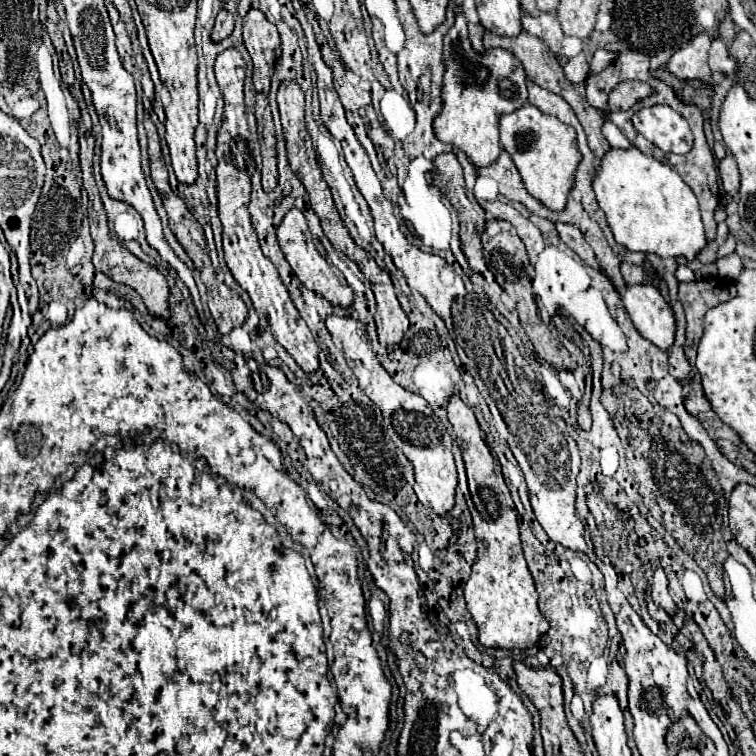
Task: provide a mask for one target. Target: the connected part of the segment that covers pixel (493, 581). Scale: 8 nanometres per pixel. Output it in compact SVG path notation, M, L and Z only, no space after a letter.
M451 396L447 414L465 460L469 492L481 516L479 520L473 522L479 554L477 562L473 564L473 572L465 584L467 610L477 622L479 642L487 648L507 648L507 650L511 648L523 650L535 646L537 640L549 630L549 622L537 608L537 590L521 550L517 510L511 500L509 488L505 486L501 464L497 458L493 458L485 442L485 432L479 428L473 410L459 396Z

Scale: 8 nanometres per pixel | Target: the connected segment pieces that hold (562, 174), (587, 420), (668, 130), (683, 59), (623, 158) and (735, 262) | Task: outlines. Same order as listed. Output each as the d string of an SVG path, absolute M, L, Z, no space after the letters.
M527 104L517 112L505 114L499 120L501 148L509 152L517 166L527 192L553 212L561 212L567 206L567 196L575 184L575 172L581 164L581 152L577 148L575 128L561 122L555 116L543 114L537 106Z
M587 390L583 394L583 398L579 400L579 406L577 406L577 422L583 430L589 430L591 428L591 414L589 414L589 396L591 392Z
M669 106L641 108L633 116L635 128L657 148L671 154L687 154L693 146L689 122Z
M697 36L693 38L685 48L677 50L669 64L667 70L671 74L675 74L677 78L685 78L685 80L701 80L707 86L713 86L713 72L709 70L707 64L707 52L709 52L711 40L709 36Z
M611 148L599 164L593 190L595 190L599 206L607 214L607 222L611 226L611 232L617 244L633 252L653 252L661 258L683 256L687 260L695 260L697 254L707 246L701 212L699 212L699 204L693 190L683 182L683 178L673 168L669 168L669 164L659 162L653 156L645 156L637 148L629 148L629 150Z
M737 252L729 254L729 256L723 256L717 260L717 266L719 266L719 274L727 280L737 280L737 276L741 274L743 270L743 264L741 264L741 258Z

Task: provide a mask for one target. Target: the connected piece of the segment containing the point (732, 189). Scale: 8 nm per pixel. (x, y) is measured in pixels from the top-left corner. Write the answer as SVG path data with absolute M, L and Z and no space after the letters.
M725 156L719 162L719 176L721 176L725 192L731 196L737 196L737 192L739 192L739 170L737 170L737 162L733 156Z

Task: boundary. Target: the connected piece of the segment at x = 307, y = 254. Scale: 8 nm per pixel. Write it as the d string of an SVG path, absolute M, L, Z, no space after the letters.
M293 208L293 210L289 210L289 212L285 214L281 226L277 228L277 240L279 240L279 246L281 246L281 250L283 250L285 258L287 258L287 262L291 264L295 276L301 280L301 284L303 284L307 290L311 290L311 292L323 296L323 298L329 300L333 306L349 308L349 306L353 304L353 290L351 290L351 286L349 286L347 282L343 282L341 276L337 276L335 268L317 252L317 248L315 248L315 244L313 244L313 238L311 238L311 232L309 232L309 228L307 228L307 220L305 220L305 216L303 216L301 210Z

